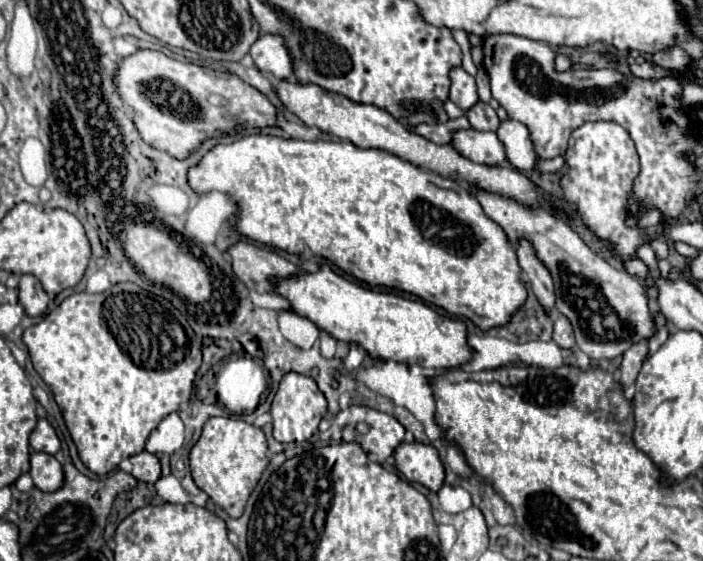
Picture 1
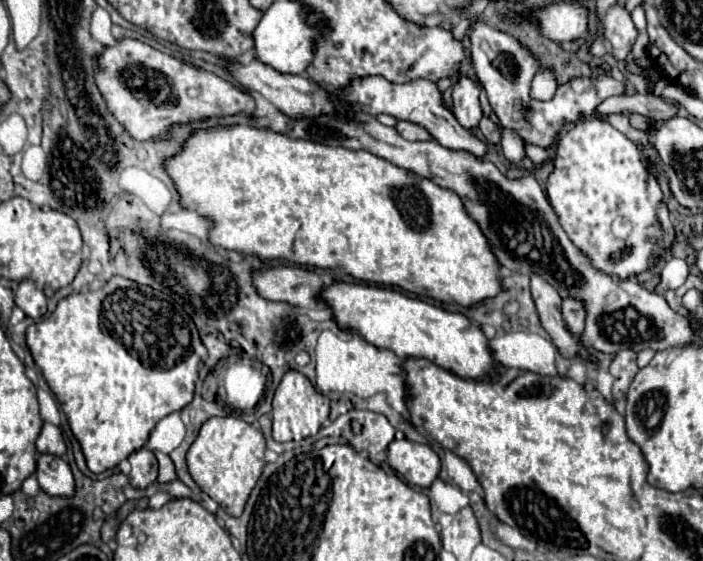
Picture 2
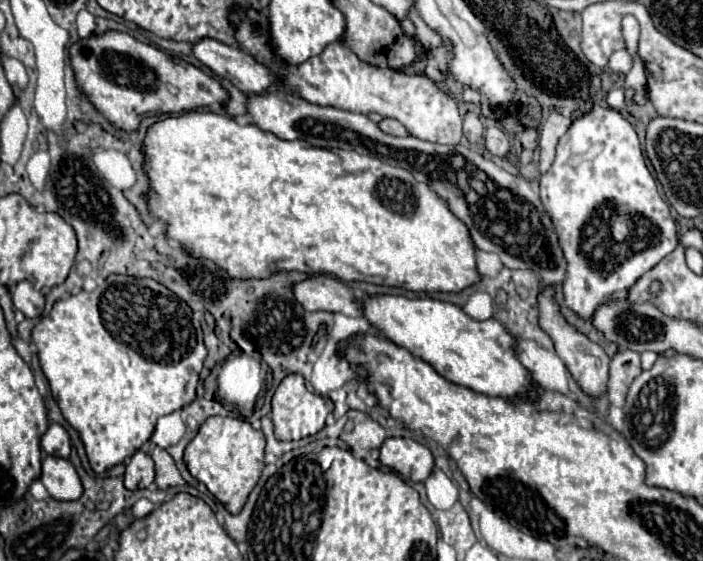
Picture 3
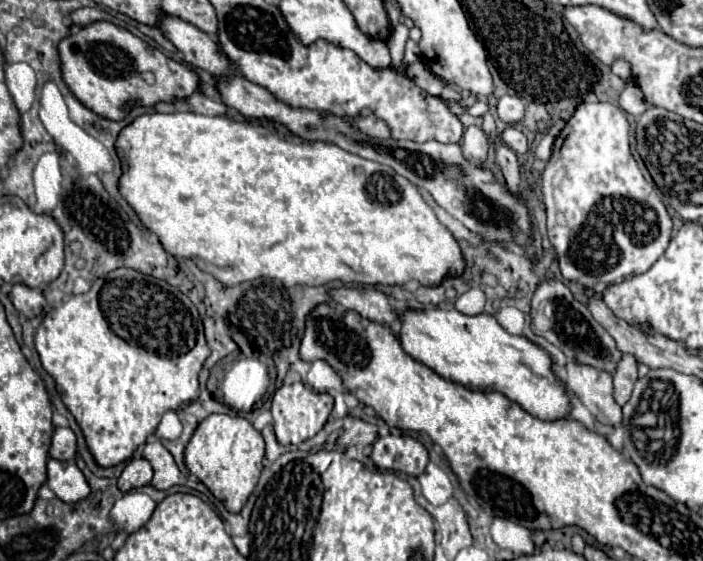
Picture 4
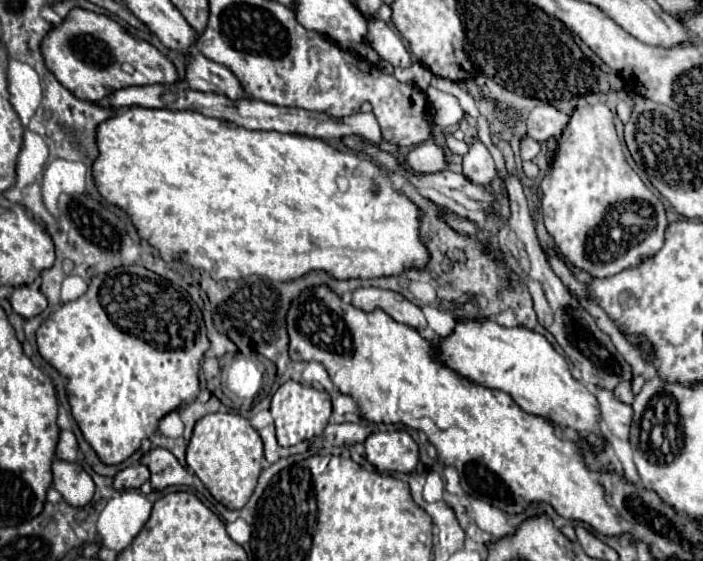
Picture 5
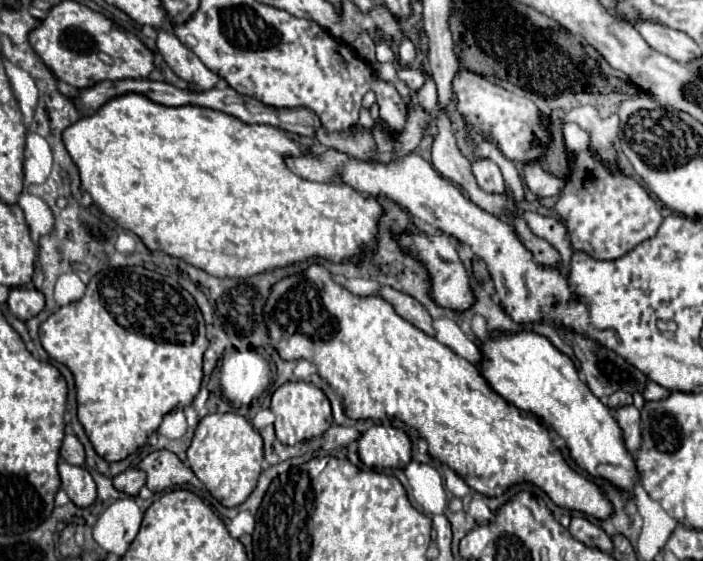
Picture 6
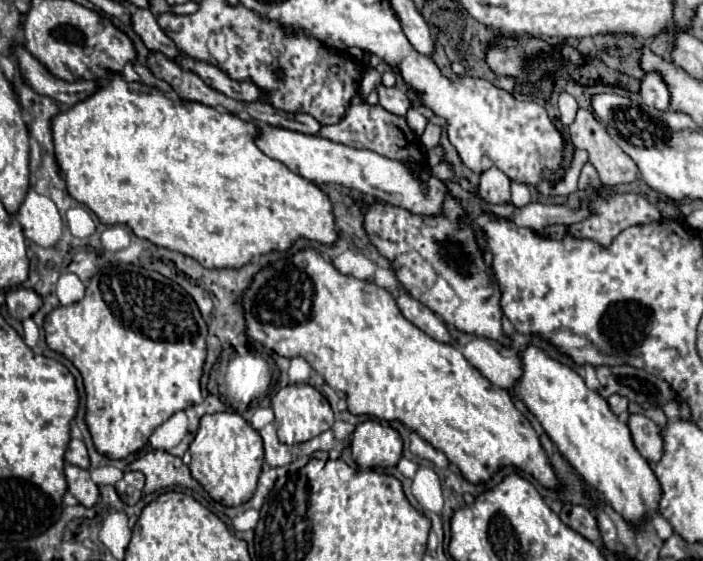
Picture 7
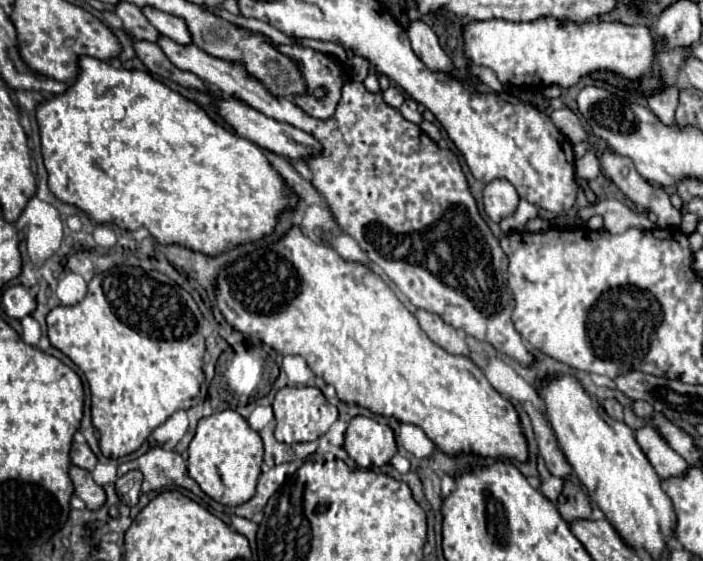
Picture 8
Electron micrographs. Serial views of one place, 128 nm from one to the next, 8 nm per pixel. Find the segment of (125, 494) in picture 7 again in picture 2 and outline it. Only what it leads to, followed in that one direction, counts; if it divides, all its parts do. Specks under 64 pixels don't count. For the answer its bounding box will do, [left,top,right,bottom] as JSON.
[128,448,158,488]

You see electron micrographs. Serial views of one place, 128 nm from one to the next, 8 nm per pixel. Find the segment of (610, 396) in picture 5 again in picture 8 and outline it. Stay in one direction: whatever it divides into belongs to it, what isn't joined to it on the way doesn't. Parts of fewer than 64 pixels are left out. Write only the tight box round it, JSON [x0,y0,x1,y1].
[636,424,686,480]

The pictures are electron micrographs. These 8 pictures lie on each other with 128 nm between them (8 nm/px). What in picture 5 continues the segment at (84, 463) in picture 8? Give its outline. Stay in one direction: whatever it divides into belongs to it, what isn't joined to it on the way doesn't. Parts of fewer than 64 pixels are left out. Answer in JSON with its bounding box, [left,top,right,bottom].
[56,430,78,462]

